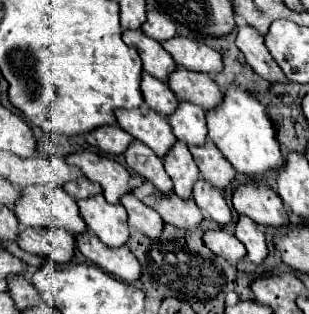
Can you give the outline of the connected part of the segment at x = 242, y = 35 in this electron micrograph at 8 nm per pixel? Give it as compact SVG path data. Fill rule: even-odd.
M240 25L238 35L236 35L236 45L238 49L244 53L246 63L264 79L274 81L274 83L284 83L286 75L280 71L280 65L276 65L272 61L272 55L268 55L266 47L264 47L264 37L248 27L248 25Z

